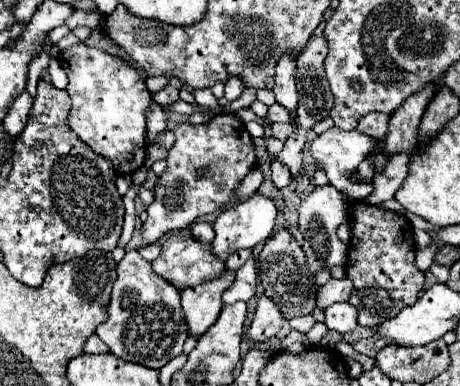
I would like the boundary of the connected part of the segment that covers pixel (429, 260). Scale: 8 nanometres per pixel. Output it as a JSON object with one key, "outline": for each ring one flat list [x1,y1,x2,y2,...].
{"outline":[[431,243,429,247,425,247,425,249,419,249,419,251,417,251,415,263,417,263,419,271,423,271,423,273,427,273,427,271,429,271,429,267,433,265,433,255,435,255,435,251,437,251,437,249,439,249,439,243]]}

